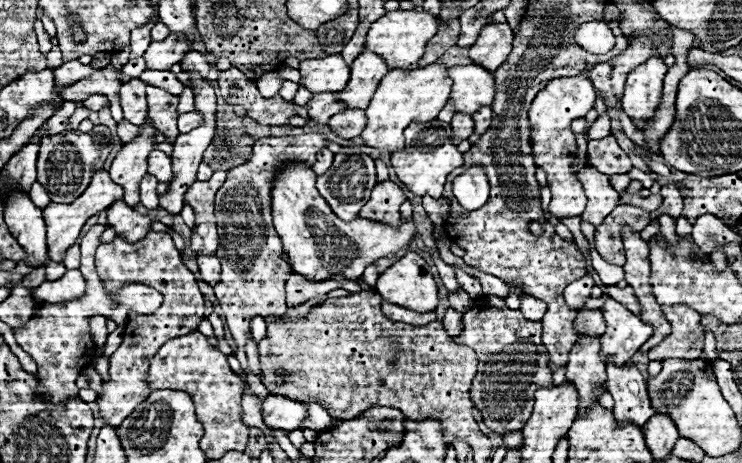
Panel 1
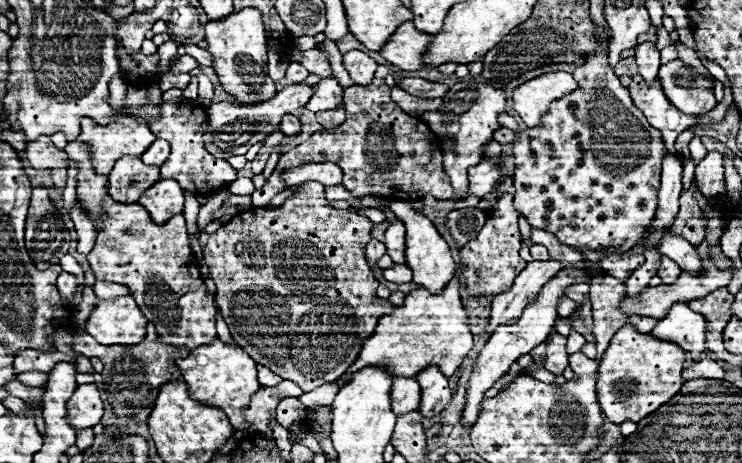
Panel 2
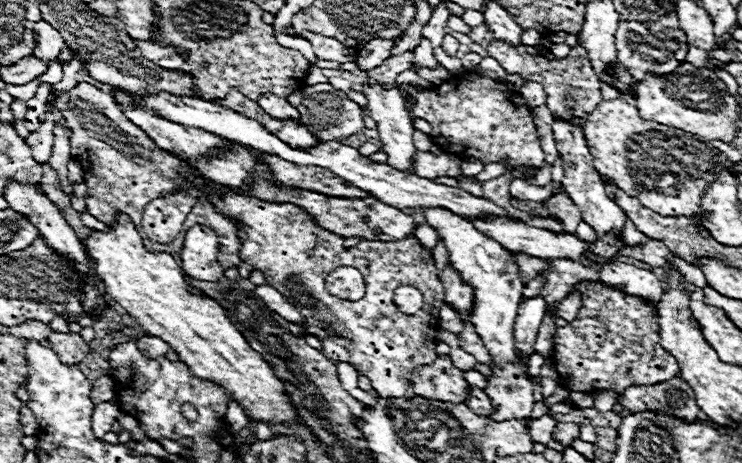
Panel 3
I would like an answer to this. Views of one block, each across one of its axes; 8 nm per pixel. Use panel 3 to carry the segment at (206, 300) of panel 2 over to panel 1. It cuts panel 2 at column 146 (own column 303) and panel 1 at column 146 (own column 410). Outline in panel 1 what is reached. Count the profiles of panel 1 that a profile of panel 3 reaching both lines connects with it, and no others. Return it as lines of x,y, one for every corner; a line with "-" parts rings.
148,232
146,238
134,244
122,238
114,238
108,244
100,244
96,250
96,270
100,280
105,282
107,293
117,293
125,284
136,282
148,284
164,296
164,302
156,310
156,314
140,314
132,320
136,324
126,324
122,344
110,356
110,376
108,382
102,384
96,402
104,422
110,426
118,426
150,394
146,386
146,372
148,364
152,362
152,356
156,356
156,352
168,340
196,332
200,320
204,318
204,296
198,290
196,274
182,264
180,250
176,250
172,236
166,232

